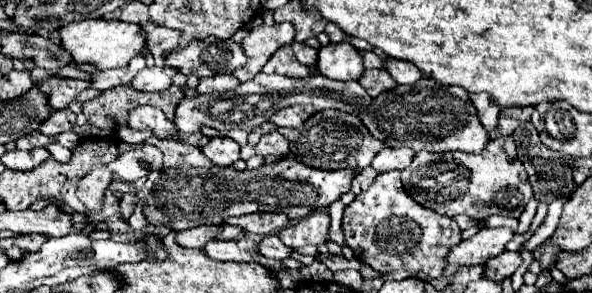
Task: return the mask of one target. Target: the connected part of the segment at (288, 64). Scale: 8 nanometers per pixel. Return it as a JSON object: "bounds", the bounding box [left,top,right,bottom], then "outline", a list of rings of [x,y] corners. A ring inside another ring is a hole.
{"bounds":[262,45,310,77],"outline":[[[290,45],[280,47],[270,57],[270,61],[264,65],[262,71],[264,73],[278,73],[278,75],[284,75],[284,77],[306,77],[310,73],[310,69],[306,65],[298,63],[298,59],[294,57]]]}

